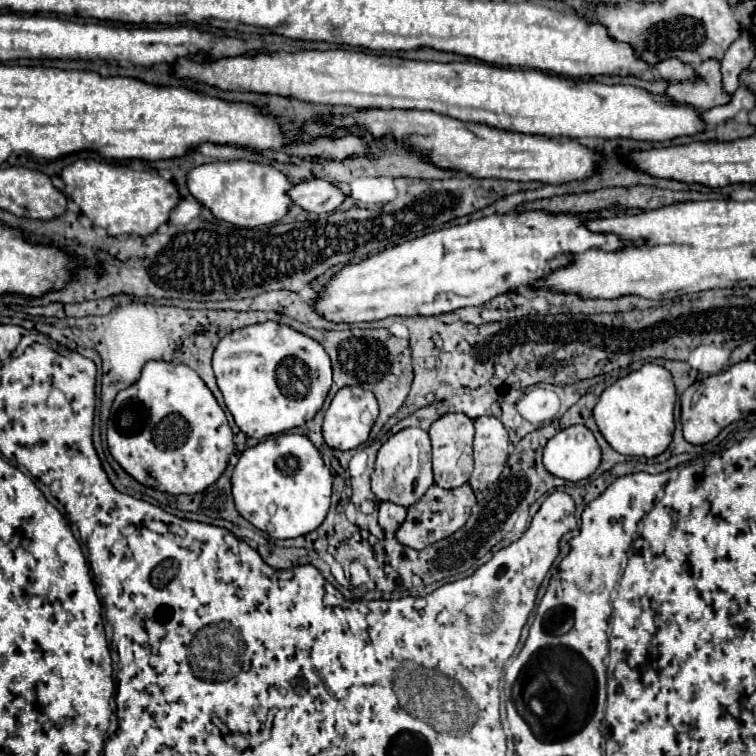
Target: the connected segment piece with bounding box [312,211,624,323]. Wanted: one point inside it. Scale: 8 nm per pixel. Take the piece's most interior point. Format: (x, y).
(466, 265)

